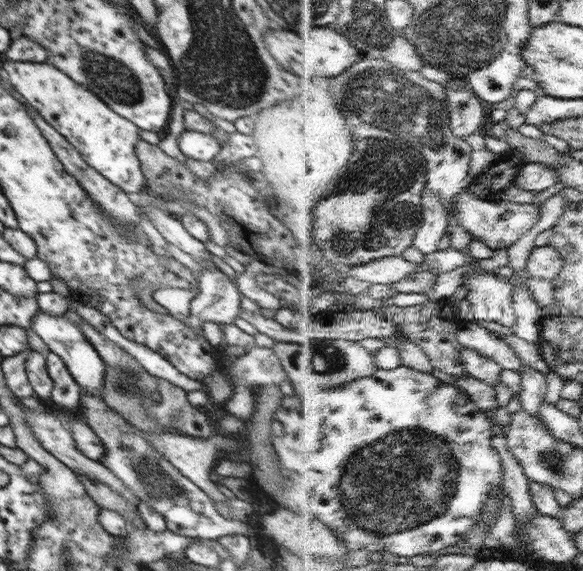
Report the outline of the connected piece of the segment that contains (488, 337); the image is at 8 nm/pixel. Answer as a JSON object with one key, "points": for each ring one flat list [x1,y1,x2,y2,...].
{"points":[[468,321,467,325,462,327,459,332,459,341,464,346,479,350,488,358,497,360,506,369,515,370,520,374,525,371,518,352,499,334,478,323]]}

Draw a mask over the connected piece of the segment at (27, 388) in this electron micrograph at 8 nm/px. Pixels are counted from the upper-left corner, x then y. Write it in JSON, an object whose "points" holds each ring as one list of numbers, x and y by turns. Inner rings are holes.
{"points":[[26,347,26,350,19,352,11,357,3,357,1,367,7,382,8,388,15,392,15,395,21,399,36,396,26,372,26,361,30,356,32,347]]}

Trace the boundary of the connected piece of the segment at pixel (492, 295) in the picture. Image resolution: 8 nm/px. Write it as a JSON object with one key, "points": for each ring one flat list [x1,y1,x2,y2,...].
{"points":[[472,270,469,272,469,278,466,278,464,283,471,288,469,301,473,306,473,316,477,320,494,321,512,328,518,322,518,316,514,312,516,286,500,276,495,272,492,273,492,271]]}

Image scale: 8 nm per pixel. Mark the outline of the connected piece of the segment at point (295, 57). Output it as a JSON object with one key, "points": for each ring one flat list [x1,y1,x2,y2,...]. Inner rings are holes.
{"points":[[334,26,319,27,312,32,310,30,304,30,304,32,268,30,264,34,264,42,266,42,266,48,272,52,272,56,276,58,276,62,282,64,286,70,294,72,296,76,336,78,365,58,359,48]]}

